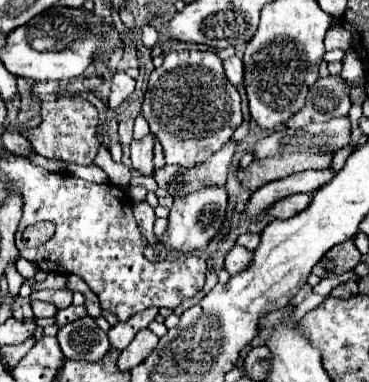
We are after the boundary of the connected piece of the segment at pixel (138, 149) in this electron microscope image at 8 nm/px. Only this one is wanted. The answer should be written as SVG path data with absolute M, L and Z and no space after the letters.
M148 134L140 142L132 142L130 146L130 156L132 156L132 168L138 170L144 176L154 174L154 162L152 162L152 146L154 146L154 136Z

